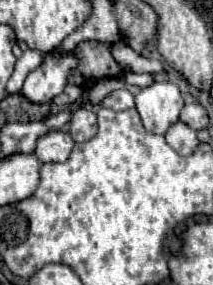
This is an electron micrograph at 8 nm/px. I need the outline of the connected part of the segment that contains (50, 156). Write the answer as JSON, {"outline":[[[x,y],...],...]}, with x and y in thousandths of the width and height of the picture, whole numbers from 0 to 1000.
{"outline":[[[244,456],[235,470],[197,477],[169,505],[169,547],[188,568],[300,568],[319,561],[347,519],[347,491],[300,456]]]}

